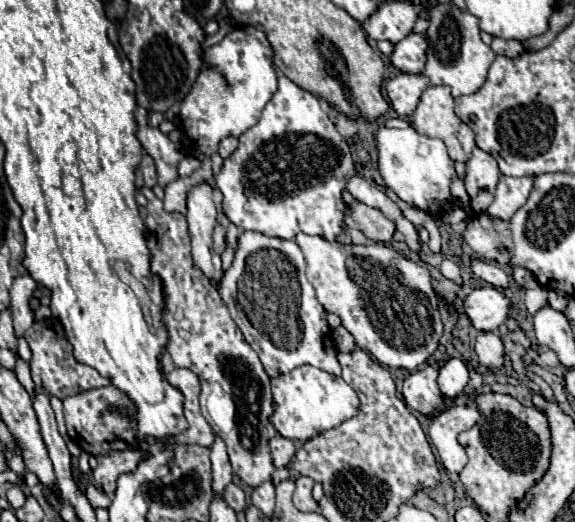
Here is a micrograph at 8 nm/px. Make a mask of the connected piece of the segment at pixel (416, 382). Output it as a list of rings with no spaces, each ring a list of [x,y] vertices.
[[[428,365],[424,369],[418,369],[404,381],[402,395],[406,405],[414,407],[420,413],[436,411],[436,407],[442,403],[440,389],[436,385],[438,367],[440,365]]]

